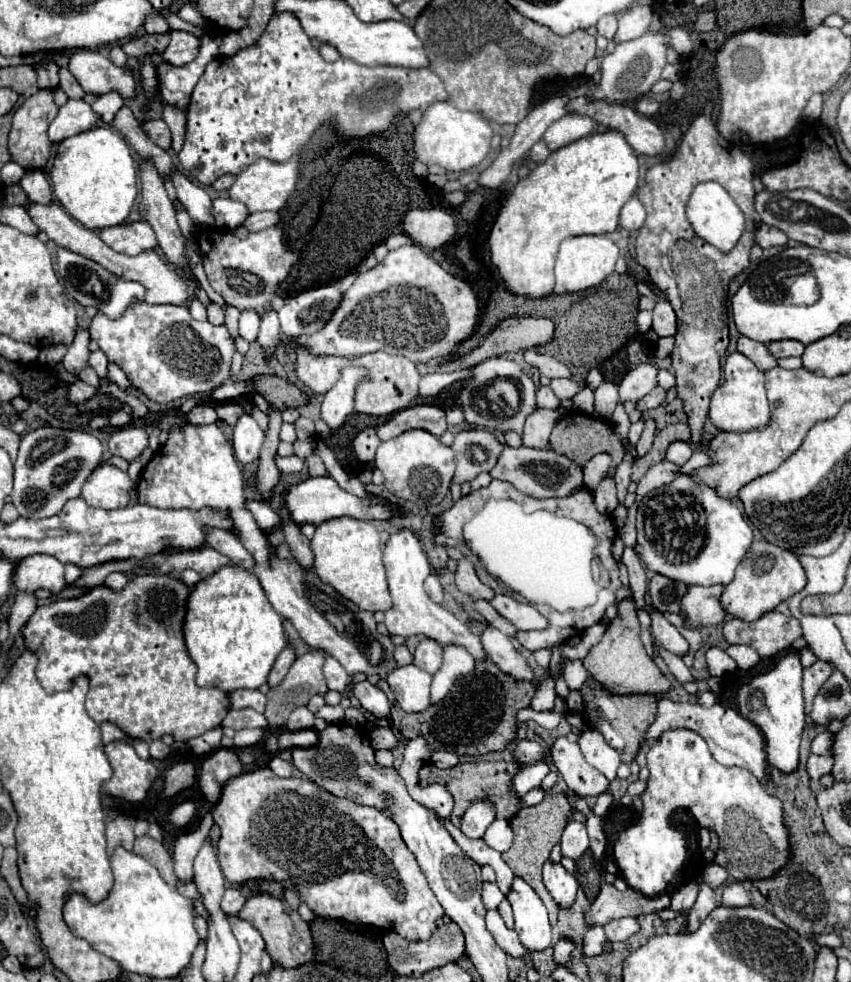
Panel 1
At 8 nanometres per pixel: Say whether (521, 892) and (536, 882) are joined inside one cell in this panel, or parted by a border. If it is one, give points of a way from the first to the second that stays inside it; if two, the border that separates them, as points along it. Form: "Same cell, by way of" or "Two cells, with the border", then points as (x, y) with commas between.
Two cells, with the border (514, 876), (522, 877), (537, 892), (537, 895), (539, 895), (539, 897), (544, 901), (545, 907)

